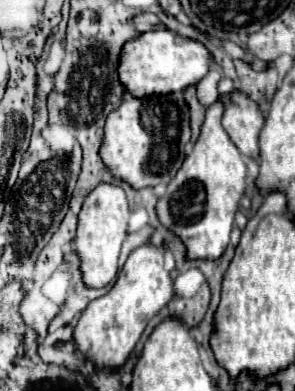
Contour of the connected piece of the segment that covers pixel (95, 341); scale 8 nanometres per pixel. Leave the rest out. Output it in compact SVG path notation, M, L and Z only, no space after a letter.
M142 245L126 259L118 281L112 289L88 303L74 327L74 343L78 353L92 361L98 369L118 369L126 363L138 343L148 321L172 299L172 273L162 269L162 247Z

